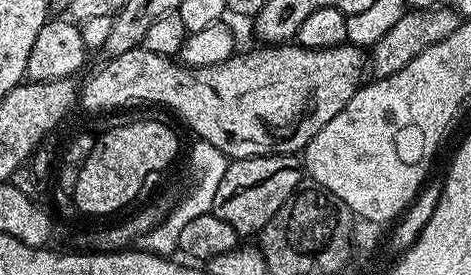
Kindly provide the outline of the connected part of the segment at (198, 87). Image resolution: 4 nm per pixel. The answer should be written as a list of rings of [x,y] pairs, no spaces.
[[[349,42],[342,43],[338,47],[327,47],[326,49],[310,49],[299,45],[260,45],[257,48],[257,51],[248,51],[245,55],[243,53],[234,54],[218,65],[189,67],[167,55],[150,53],[141,45],[134,48],[130,53],[122,53],[109,58],[107,60],[108,64],[101,71],[96,72],[85,83],[82,83],[78,91],[78,103],[81,108],[84,106],[88,111],[112,111],[115,107],[128,107],[131,103],[161,103],[162,106],[169,107],[170,110],[177,111],[180,114],[181,121],[196,134],[195,138],[197,140],[214,145],[214,149],[218,149],[223,155],[227,155],[229,160],[253,159],[259,155],[296,155],[303,152],[304,148],[308,146],[308,142],[318,133],[318,129],[322,129],[322,125],[334,121],[334,117],[338,117],[338,113],[342,113],[342,109],[346,109],[350,97],[354,97],[354,93],[365,82],[365,52],[361,48],[353,47]]]

